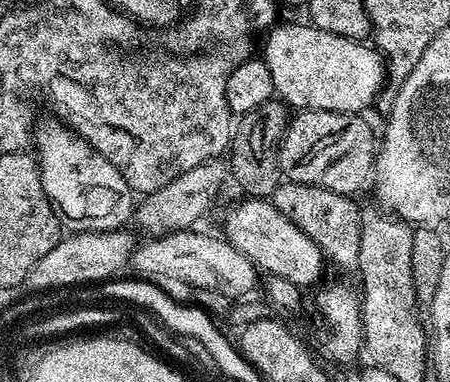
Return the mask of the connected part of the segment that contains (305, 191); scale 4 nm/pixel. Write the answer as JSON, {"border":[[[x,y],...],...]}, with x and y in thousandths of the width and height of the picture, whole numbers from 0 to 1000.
{"border":[[[629,474],[611,495],[602,526],[638,579],[664,589],[700,641],[722,665],[724,681],[749,699],[791,702],[798,673],[798,620],[802,618],[802,555],[793,542],[793,521],[736,505],[736,495],[718,495],[700,484],[673,484]]]}

